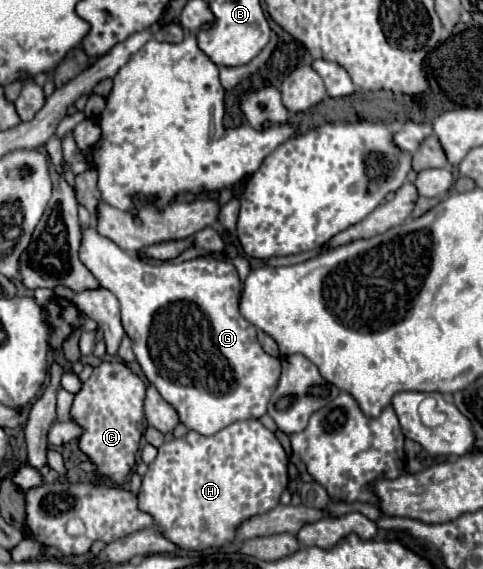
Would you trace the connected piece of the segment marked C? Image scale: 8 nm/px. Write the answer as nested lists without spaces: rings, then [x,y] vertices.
[[[101,362],[75,394],[71,406],[71,420],[83,428],[79,450],[97,466],[97,474],[101,478],[111,478],[117,486],[127,482],[129,472],[135,466],[143,434],[143,400],[145,384],[139,376],[121,362]]]

